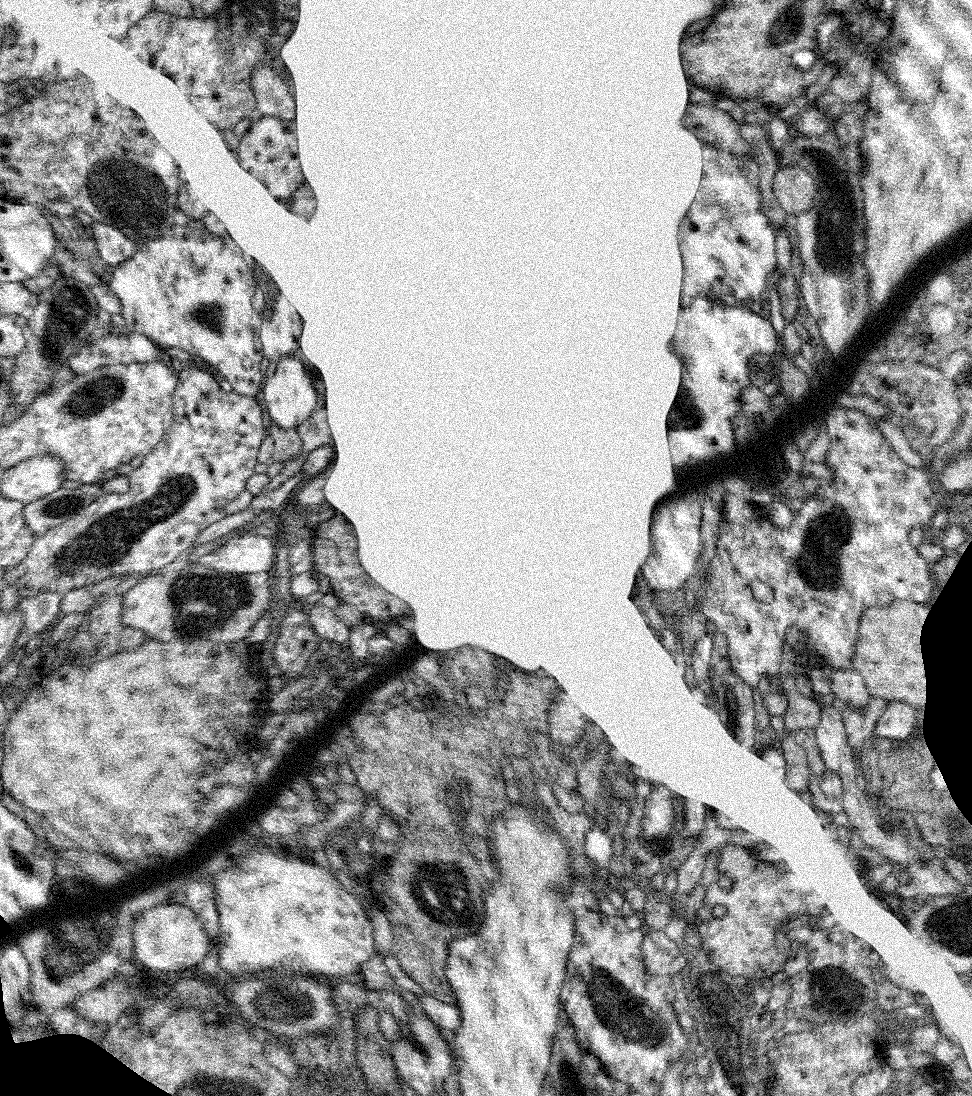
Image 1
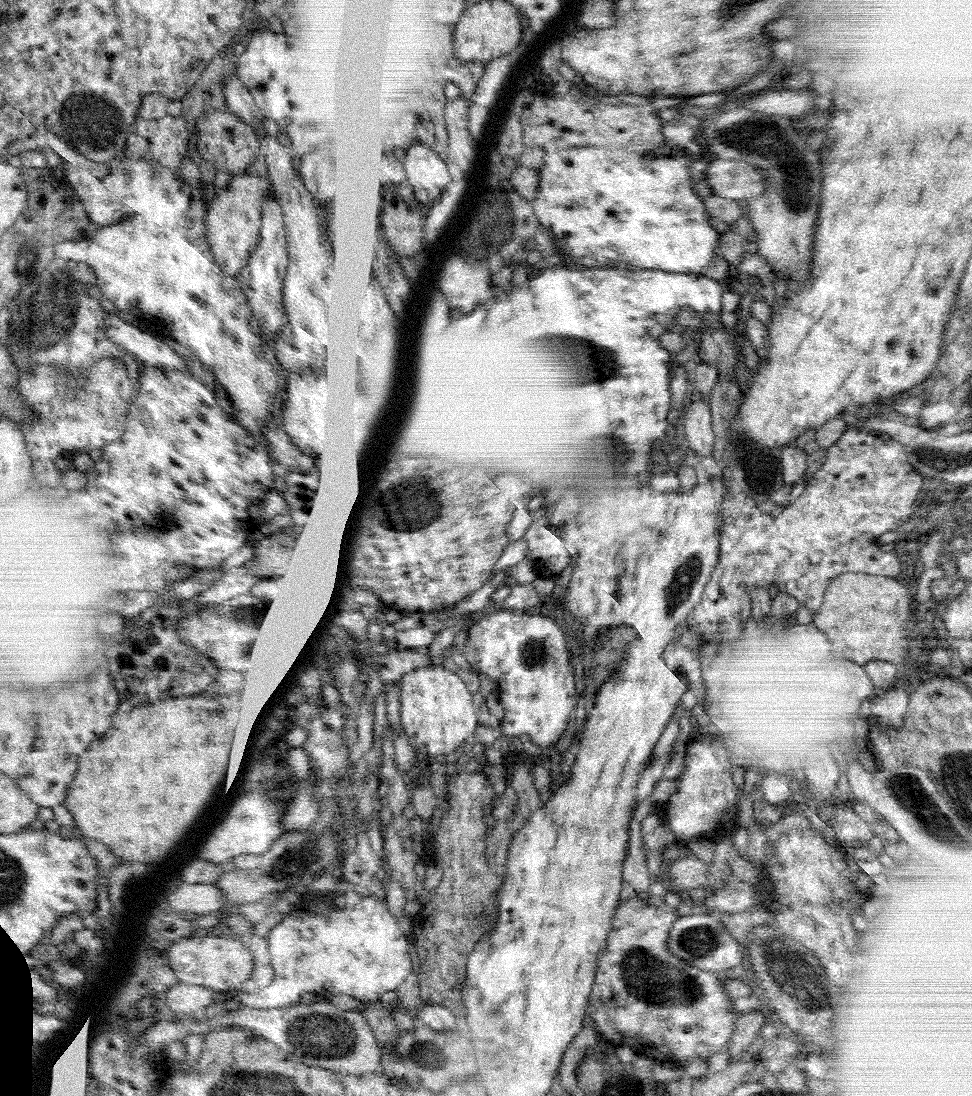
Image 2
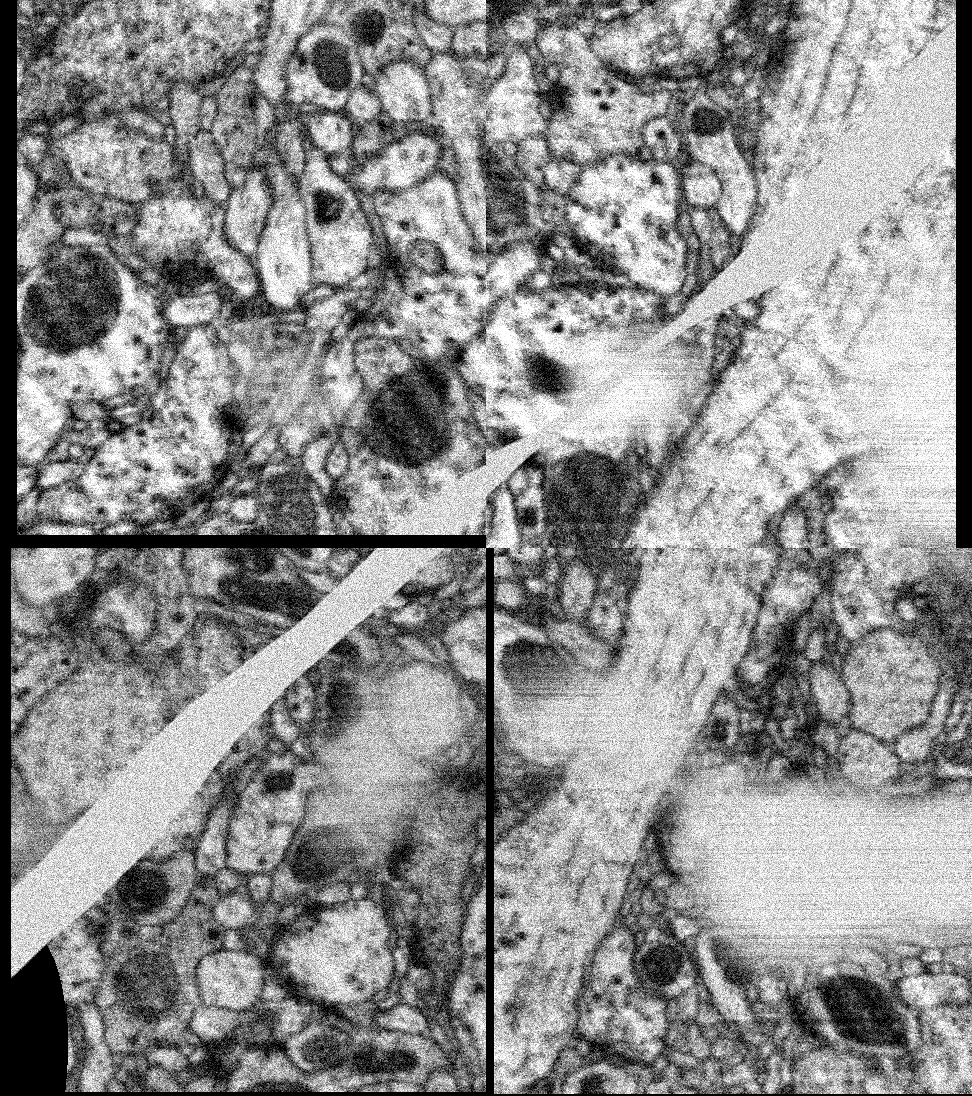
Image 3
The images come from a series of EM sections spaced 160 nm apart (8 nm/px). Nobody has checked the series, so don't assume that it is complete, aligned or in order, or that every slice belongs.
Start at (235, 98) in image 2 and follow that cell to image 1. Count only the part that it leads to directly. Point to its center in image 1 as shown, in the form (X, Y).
(272, 94)

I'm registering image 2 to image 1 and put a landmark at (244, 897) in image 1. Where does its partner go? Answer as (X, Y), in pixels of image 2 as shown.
(303, 935)

